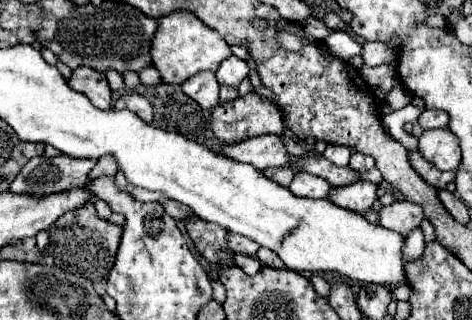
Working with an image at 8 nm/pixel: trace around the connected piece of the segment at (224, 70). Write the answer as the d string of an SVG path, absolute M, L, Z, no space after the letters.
M229 56L227 60L221 62L217 70L217 82L227 84L227 86L239 86L239 82L247 76L249 66L245 60L239 60L237 56Z

